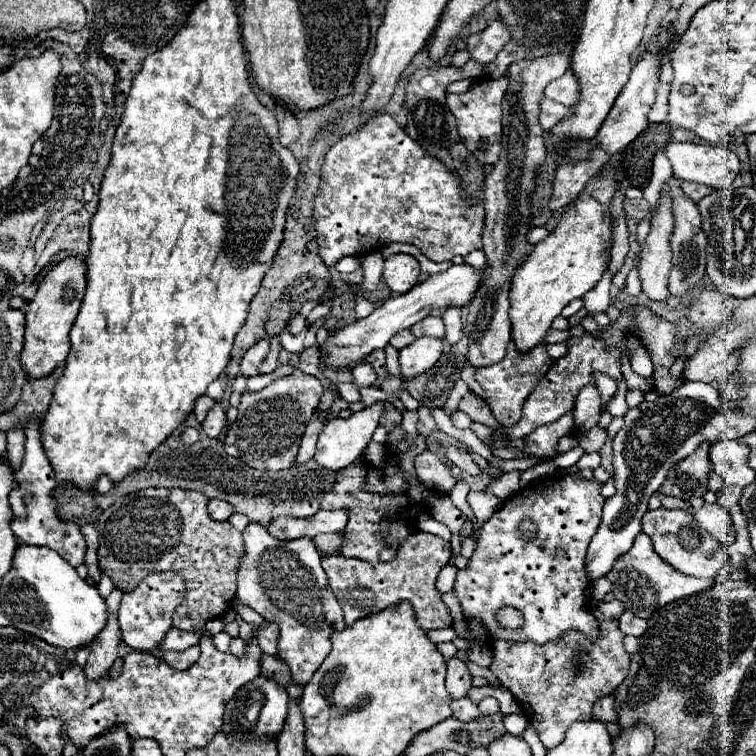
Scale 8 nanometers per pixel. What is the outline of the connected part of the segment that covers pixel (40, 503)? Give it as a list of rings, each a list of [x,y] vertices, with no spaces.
[[[31,419],[29,425],[25,427],[25,435],[27,435],[27,441],[25,441],[23,465],[15,473],[15,481],[19,483],[19,487],[13,489],[9,495],[9,503],[15,513],[11,529],[19,537],[21,543],[49,547],[49,549],[57,551],[67,563],[77,567],[85,559],[85,539],[83,539],[81,531],[77,529],[77,525],[65,525],[63,521],[57,521],[57,513],[53,513],[53,505],[55,505],[53,489],[57,487],[57,483],[55,483],[55,473],[47,461],[41,441],[39,441],[39,421]]]

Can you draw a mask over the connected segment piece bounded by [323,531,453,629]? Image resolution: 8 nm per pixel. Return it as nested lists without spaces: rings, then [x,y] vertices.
[[[417,531],[403,541],[401,553],[397,553],[397,561],[365,563],[357,559],[337,557],[337,553],[331,553],[323,559],[323,569],[329,577],[331,591],[343,607],[347,625],[371,613],[383,611],[389,605],[397,605],[399,601],[409,601],[417,613],[417,621],[425,629],[443,629],[453,625],[453,617],[449,613],[449,607],[443,603],[441,593],[437,593],[435,581],[439,571],[449,563],[449,559],[451,545],[447,541],[443,541],[439,535]]]

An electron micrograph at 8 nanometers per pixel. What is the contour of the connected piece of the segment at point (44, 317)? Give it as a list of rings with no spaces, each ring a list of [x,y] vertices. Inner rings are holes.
[[[75,257],[63,259],[45,275],[45,279],[37,289],[37,295],[25,307],[27,327],[25,327],[25,345],[21,351],[21,363],[31,379],[45,377],[61,363],[65,363],[71,347],[69,331],[75,323],[87,287],[85,275],[87,275],[87,265],[83,259],[75,259]]]

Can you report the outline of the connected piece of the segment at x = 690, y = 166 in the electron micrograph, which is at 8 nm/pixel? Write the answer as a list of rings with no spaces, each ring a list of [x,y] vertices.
[[[669,143],[667,157],[673,165],[673,175],[683,181],[725,189],[739,175],[741,165],[735,151],[709,143]]]

